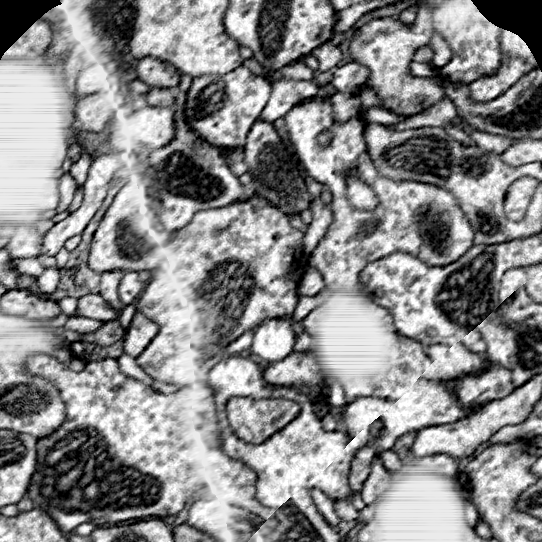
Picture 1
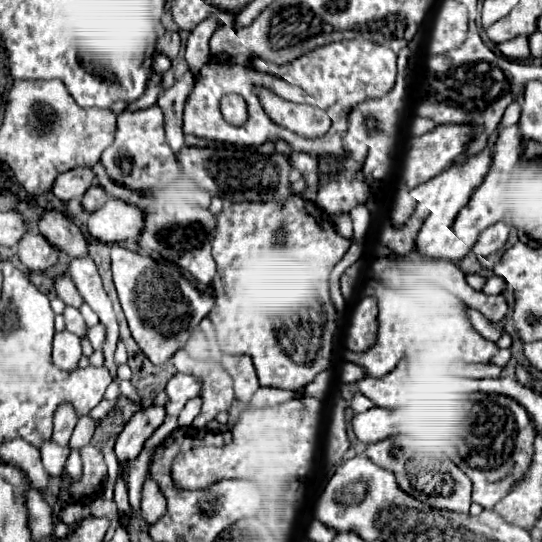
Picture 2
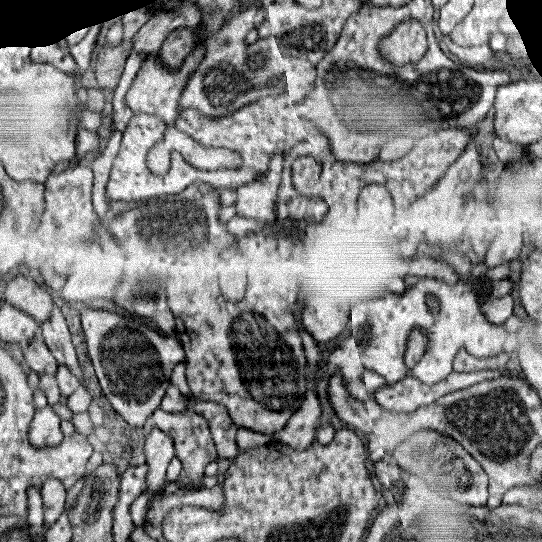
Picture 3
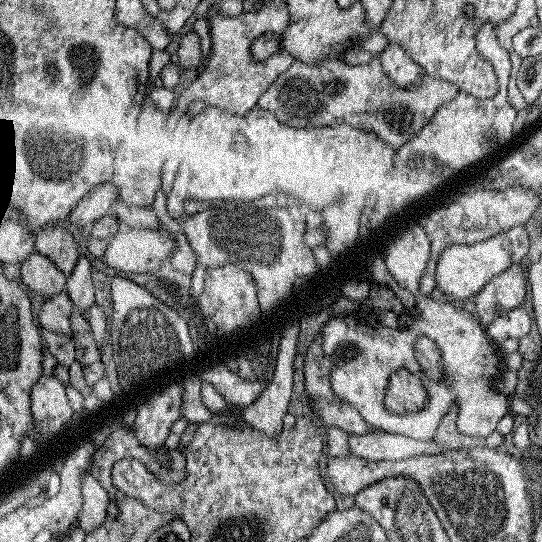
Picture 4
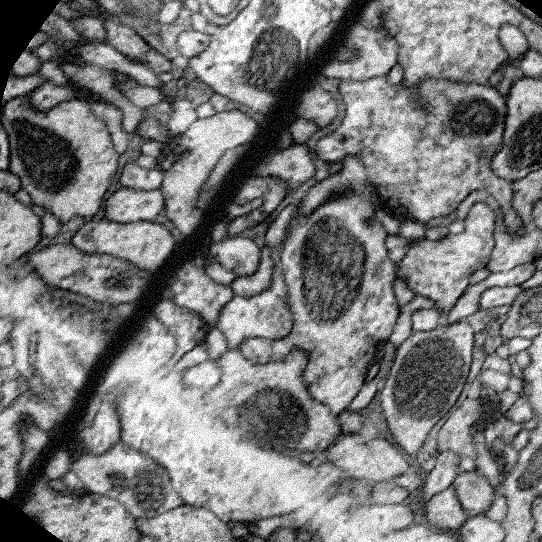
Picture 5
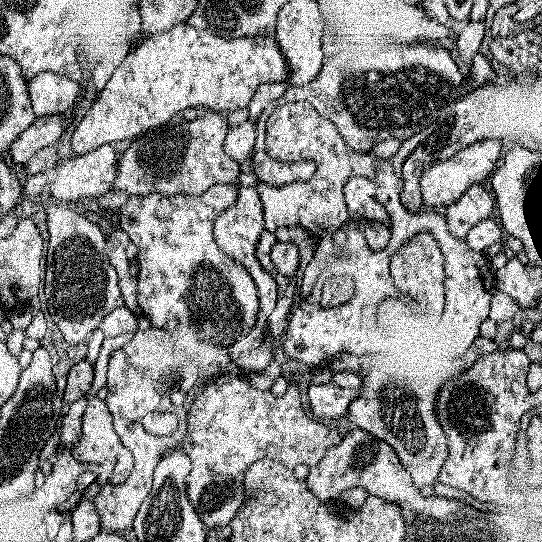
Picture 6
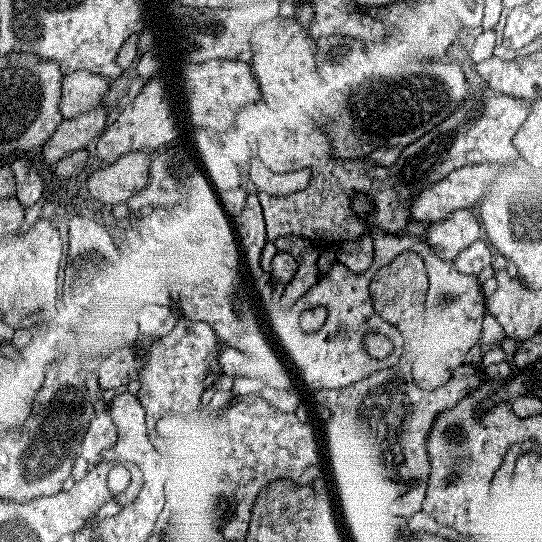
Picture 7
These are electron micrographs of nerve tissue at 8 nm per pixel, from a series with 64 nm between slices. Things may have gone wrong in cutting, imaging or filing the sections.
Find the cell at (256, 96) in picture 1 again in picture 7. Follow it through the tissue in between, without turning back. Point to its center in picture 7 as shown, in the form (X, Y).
(82, 92)

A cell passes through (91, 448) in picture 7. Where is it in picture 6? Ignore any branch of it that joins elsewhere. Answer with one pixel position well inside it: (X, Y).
(72, 423)

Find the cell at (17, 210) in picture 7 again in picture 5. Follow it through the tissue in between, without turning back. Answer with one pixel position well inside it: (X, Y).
(473, 489)

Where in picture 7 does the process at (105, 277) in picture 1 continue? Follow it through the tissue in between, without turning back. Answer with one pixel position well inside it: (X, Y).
(182, 366)

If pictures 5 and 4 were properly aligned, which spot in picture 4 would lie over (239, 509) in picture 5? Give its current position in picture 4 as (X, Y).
(209, 125)

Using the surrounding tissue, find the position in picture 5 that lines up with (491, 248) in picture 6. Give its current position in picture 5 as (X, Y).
(143, 164)

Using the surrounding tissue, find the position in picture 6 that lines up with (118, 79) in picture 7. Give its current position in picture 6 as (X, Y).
(77, 77)

